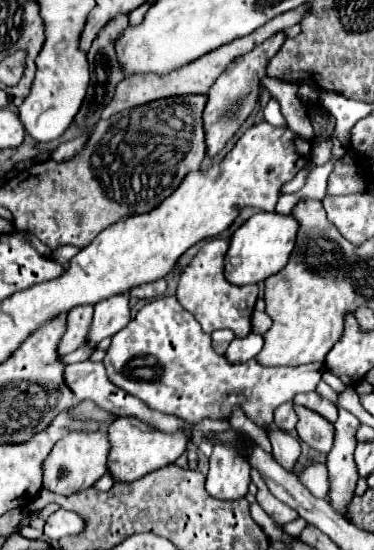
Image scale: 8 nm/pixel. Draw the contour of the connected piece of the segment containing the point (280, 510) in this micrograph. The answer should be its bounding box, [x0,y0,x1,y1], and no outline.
[251,469,297,525]

